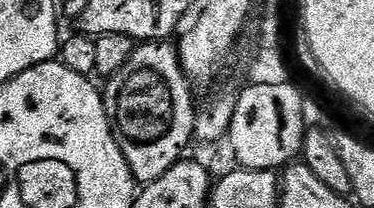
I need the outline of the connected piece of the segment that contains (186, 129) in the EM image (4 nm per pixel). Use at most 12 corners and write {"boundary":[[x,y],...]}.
{"boundary":[[135,46],[102,104],[139,184],[194,139],[177,50]]}

